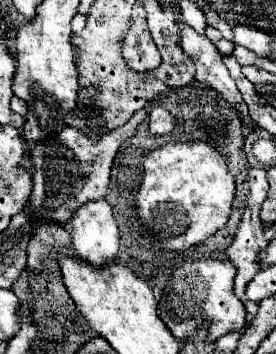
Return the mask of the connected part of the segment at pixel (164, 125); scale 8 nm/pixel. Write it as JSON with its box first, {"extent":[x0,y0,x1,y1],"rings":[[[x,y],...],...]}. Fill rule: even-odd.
{"extent":[148,104,174,136],"rings":[[[154,104],[152,110],[148,112],[148,126],[150,126],[150,132],[156,136],[168,134],[174,128],[174,116],[168,110],[164,110],[162,106]]]}

